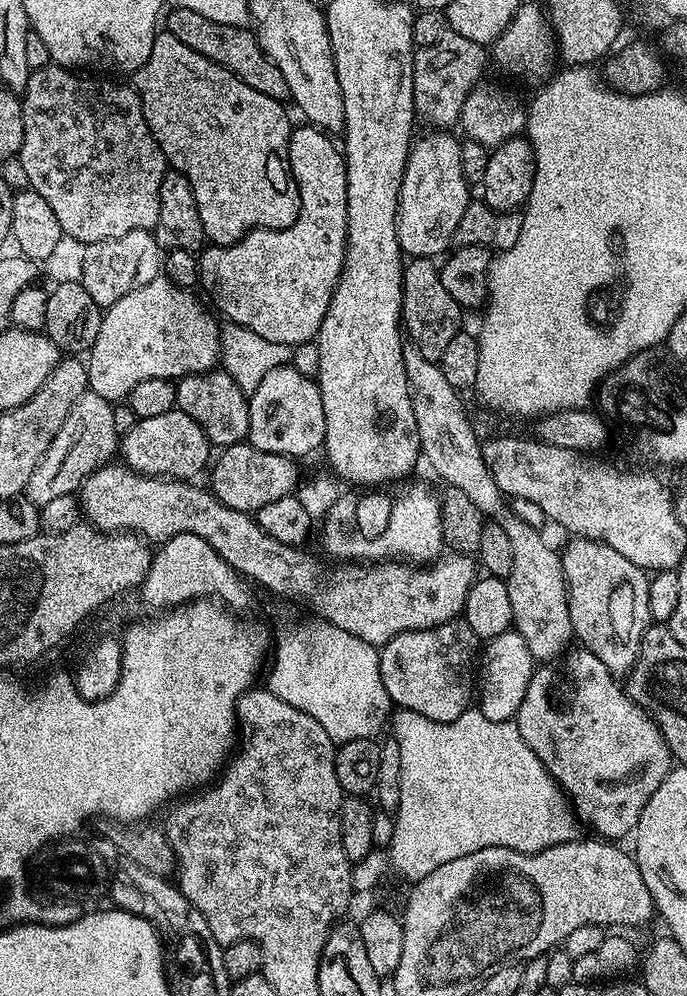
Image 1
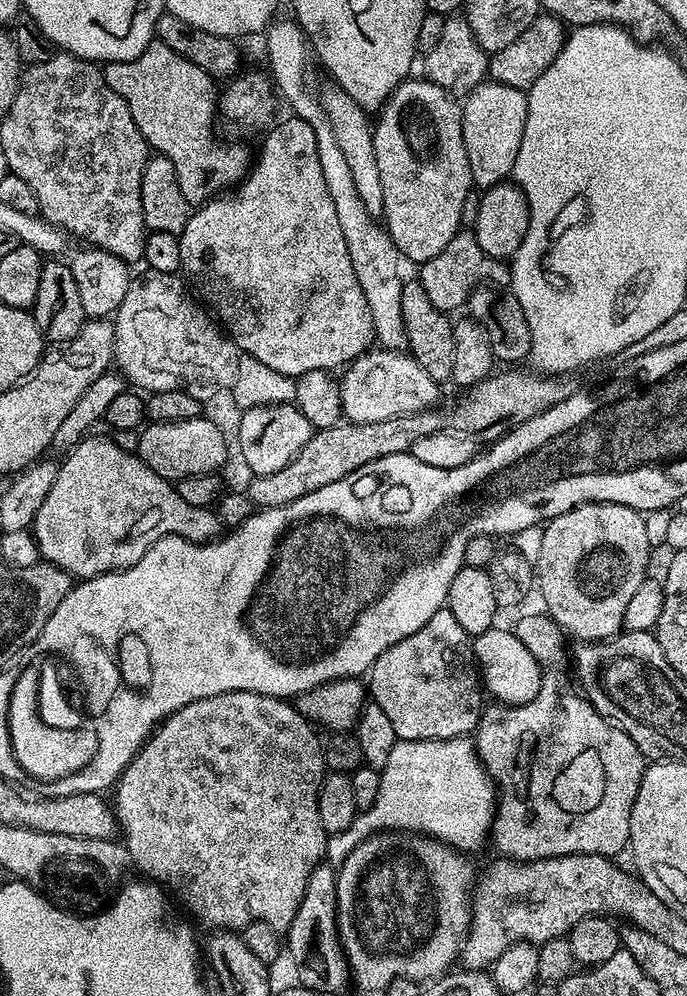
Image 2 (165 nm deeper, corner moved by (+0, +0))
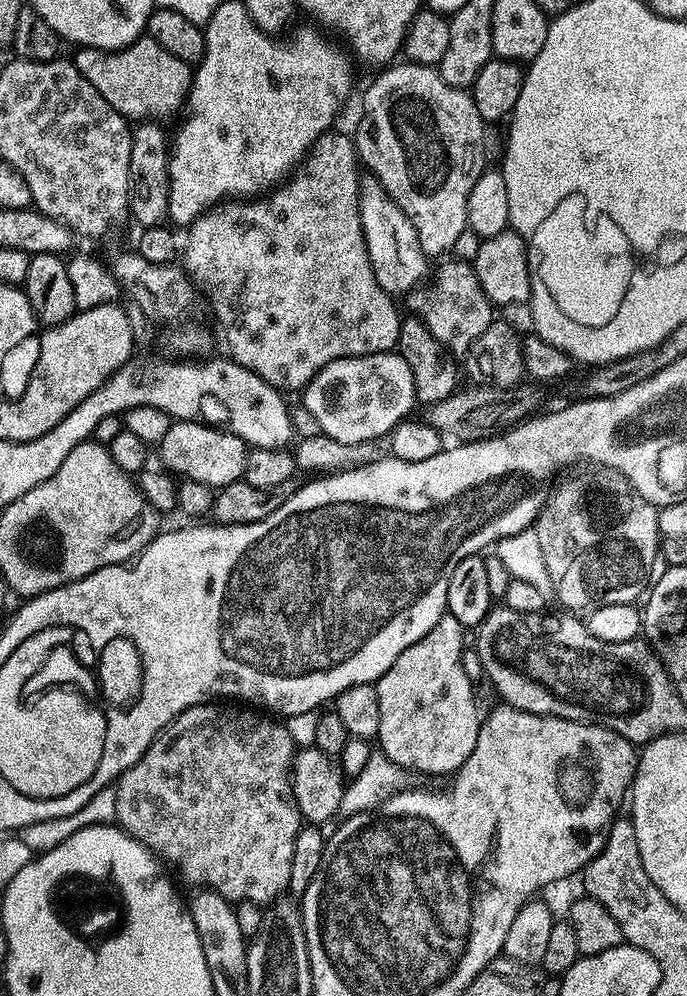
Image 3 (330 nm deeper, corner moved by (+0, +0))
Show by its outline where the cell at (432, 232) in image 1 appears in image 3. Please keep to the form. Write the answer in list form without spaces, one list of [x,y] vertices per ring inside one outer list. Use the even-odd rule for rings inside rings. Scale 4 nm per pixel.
[[[396,62],[393,63],[391,66],[385,67],[383,69],[384,72],[381,74],[380,77],[377,78],[376,81],[373,82],[372,85],[369,86],[368,89],[365,90],[364,92],[364,113],[361,114],[360,116],[360,125],[357,126],[356,132],[354,131],[354,143],[356,145],[356,155],[358,157],[359,163],[361,165],[364,164],[369,173],[371,175],[376,176],[378,178],[378,182],[382,182],[382,186],[386,190],[386,194],[390,194],[390,198],[394,202],[398,202],[398,206],[404,213],[406,214],[406,218],[410,218],[410,222],[414,226],[414,230],[416,231],[416,234],[418,236],[418,242],[420,243],[420,248],[423,250],[424,255],[429,257],[429,258],[435,258],[435,256],[440,256],[443,257],[445,254],[443,252],[448,252],[451,250],[452,247],[455,246],[456,243],[459,242],[460,240],[460,235],[463,234],[463,232],[466,232],[466,229],[469,227],[468,225],[468,220],[467,220],[467,203],[469,201],[470,197],[470,190],[474,189],[474,184],[477,179],[483,173],[486,171],[486,165],[484,165],[484,128],[486,128],[486,122],[483,120],[480,115],[478,114],[478,106],[474,106],[474,102],[472,101],[472,94],[471,91],[462,89],[462,88],[455,88],[454,86],[450,86],[443,78],[441,78],[439,71],[435,67],[426,65],[426,64],[413,64],[411,62]]]

